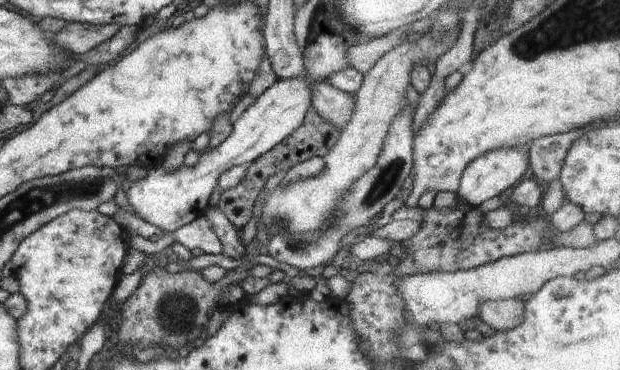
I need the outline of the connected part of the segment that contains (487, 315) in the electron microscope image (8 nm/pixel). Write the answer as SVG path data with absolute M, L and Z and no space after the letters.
M521 299L487 301L480 306L479 319L496 331L510 331L524 319L524 302Z

